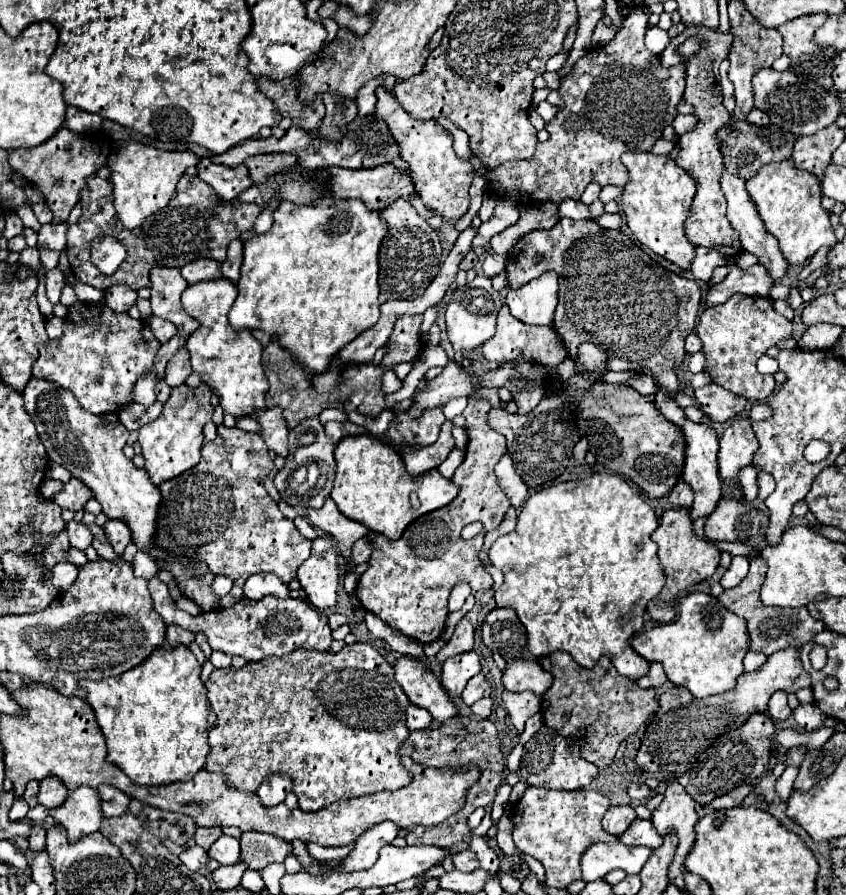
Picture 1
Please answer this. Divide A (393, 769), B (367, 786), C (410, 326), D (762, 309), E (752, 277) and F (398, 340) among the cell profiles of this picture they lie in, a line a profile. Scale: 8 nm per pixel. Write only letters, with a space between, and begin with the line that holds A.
A B
C F
D
E

